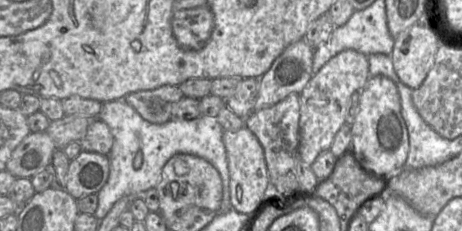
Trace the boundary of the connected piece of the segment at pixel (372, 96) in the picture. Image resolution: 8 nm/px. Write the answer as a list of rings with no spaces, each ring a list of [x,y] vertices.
[[[370,76],[360,91],[358,112],[351,125],[351,147],[361,167],[382,178],[402,171],[409,151],[409,137],[401,114],[400,97],[395,83],[385,76]]]

